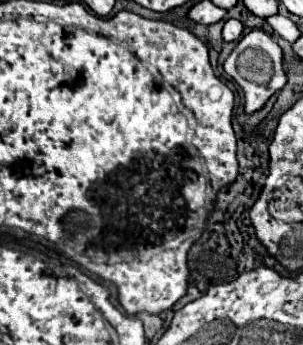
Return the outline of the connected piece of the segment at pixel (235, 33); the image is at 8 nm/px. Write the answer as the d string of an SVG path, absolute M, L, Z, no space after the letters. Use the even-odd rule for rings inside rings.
M228 19L226 23L224 23L224 31L222 31L222 37L224 37L224 41L236 41L236 39L240 39L240 35L242 35L242 23L238 21L238 19Z

